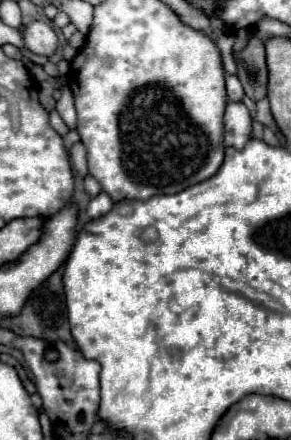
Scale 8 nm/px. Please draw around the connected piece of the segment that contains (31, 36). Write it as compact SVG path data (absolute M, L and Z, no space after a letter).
M32 22L32 24L26 26L26 30L24 30L24 44L26 44L26 48L30 52L46 56L46 58L50 58L58 50L58 46L60 46L58 36L54 34L52 26L48 26L44 22Z

